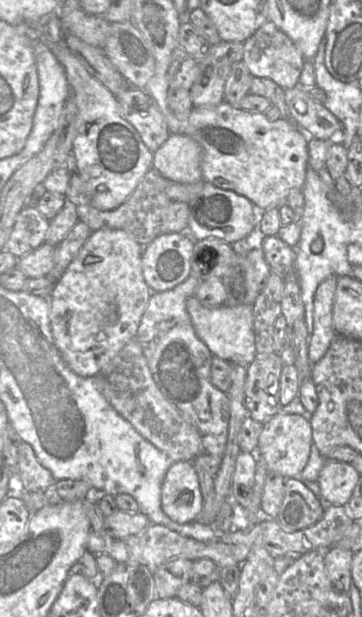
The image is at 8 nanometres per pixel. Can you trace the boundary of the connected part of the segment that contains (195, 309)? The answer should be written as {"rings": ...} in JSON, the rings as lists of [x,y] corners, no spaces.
{"rings":[[[190,297],[187,300],[186,308],[197,336],[213,355],[229,363],[247,367],[255,359],[257,352],[251,304],[222,305],[210,308],[201,304],[195,297]]]}

